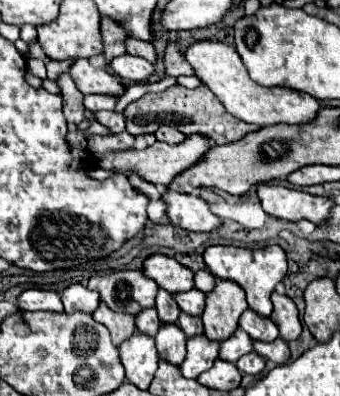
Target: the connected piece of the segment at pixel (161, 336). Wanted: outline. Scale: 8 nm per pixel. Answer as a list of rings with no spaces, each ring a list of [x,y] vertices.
[[[162,323],[156,335],[156,349],[162,359],[180,365],[186,357],[186,335],[176,323]]]

